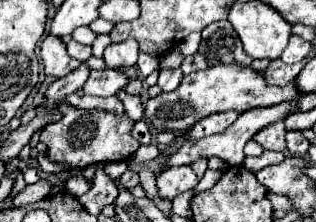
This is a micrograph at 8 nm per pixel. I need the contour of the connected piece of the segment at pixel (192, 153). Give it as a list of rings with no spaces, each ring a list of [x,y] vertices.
[[[288,101],[288,103],[282,103],[282,105],[274,105],[274,107],[262,107],[262,109],[250,109],[248,113],[242,113],[234,125],[230,125],[224,133],[220,135],[210,135],[210,137],[202,137],[198,141],[186,141],[164,165],[162,169],[166,167],[174,167],[174,165],[190,165],[194,163],[196,159],[210,159],[210,157],[220,157],[222,161],[226,161],[228,165],[242,165],[244,161],[244,155],[242,155],[242,147],[248,139],[252,139],[260,129],[264,129],[266,125],[272,125],[274,121],[280,121],[284,119],[292,109],[294,109],[296,101]]]

